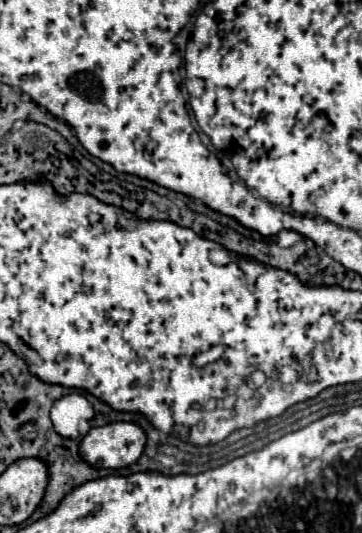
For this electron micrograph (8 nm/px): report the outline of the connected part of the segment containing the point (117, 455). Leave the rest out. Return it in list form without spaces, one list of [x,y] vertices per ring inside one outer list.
[[[117,421],[103,427],[93,427],[83,437],[79,451],[89,465],[121,469],[141,457],[145,441],[145,431],[137,423]]]

